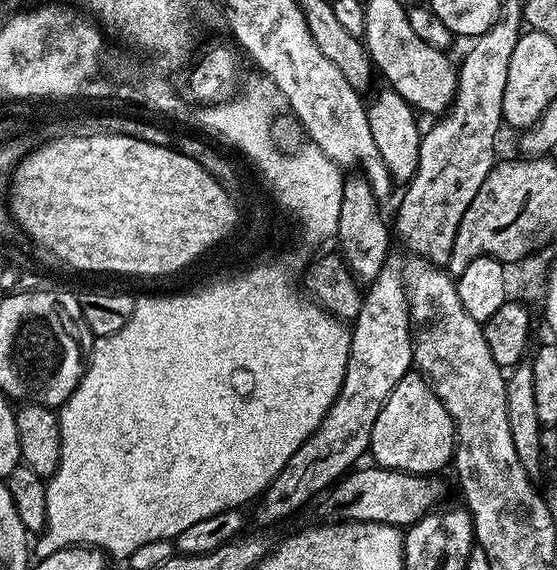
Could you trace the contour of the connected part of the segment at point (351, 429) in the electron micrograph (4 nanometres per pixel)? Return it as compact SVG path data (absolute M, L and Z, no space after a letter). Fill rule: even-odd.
M394 262L384 264L381 274L370 281L363 297L363 305L351 328L351 349L349 362L345 370L345 378L337 398L331 403L331 409L309 439L289 458L289 462L279 471L277 478L261 497L258 505L259 516L267 524L275 524L294 512L299 512L307 503L314 501L320 494L328 491L331 485L342 480L348 472L360 463L359 460L371 447L373 422L377 422L377 414L381 414L381 406L389 398L393 386L405 378L405 374L413 368L413 321L411 311L407 309L407 290L403 286L403 274L400 265Z

